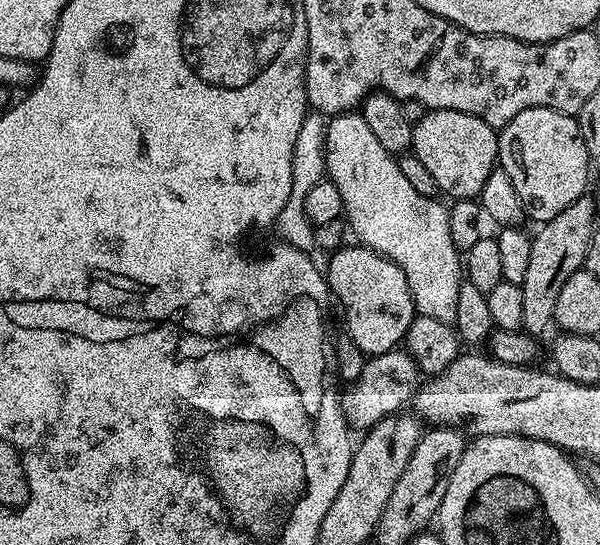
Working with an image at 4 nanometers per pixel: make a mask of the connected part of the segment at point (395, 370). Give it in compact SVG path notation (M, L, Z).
M396 350L370 357L364 363L359 379L348 387L351 389L343 396L342 419L346 420L352 429L369 429L387 416L393 416L400 411L404 407L403 403L412 399L420 383L419 367L407 351Z

